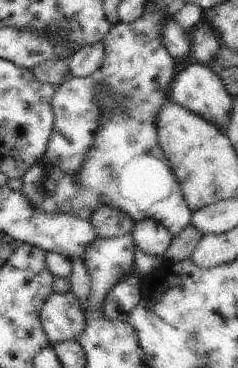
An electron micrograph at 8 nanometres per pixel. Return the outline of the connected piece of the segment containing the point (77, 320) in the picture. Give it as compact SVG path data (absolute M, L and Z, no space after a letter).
M70 290L65 294L51 293L41 308L39 320L51 347L63 341L78 341L86 325L79 298Z

